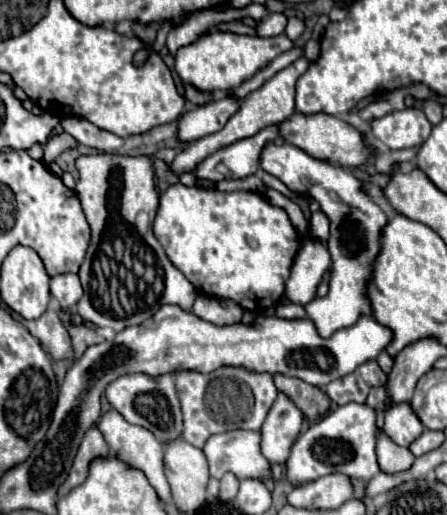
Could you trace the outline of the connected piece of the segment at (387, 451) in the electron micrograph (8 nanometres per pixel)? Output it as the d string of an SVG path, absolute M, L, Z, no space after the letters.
M384 433L378 437L378 443L376 443L376 457L378 457L378 465L384 473L388 475L396 475L396 473L402 473L402 471L408 471L416 457L404 449L404 447L398 447L390 437L386 437Z

